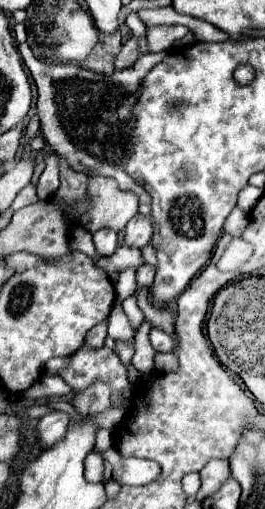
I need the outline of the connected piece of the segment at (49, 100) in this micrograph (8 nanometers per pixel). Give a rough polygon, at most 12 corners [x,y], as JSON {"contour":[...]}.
{"contour":[[17,48],[39,90],[47,144],[75,172],[123,172],[131,108],[167,52],[103,76]]}

